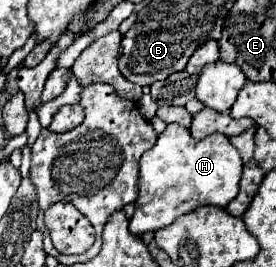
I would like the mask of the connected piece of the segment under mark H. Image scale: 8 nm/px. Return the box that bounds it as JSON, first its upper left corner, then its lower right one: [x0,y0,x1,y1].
[129,124,241,236]

